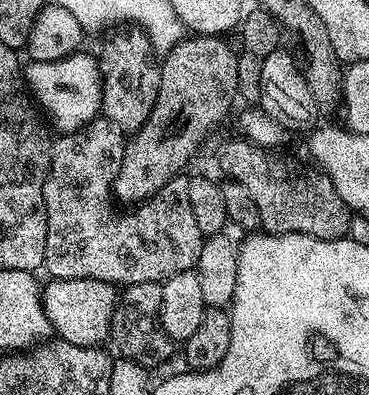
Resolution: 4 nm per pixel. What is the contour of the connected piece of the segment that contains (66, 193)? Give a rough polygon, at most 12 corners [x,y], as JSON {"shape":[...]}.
{"shape":[[125,134],[52,142],[49,278],[120,287],[195,269],[187,176],[100,237]]}

